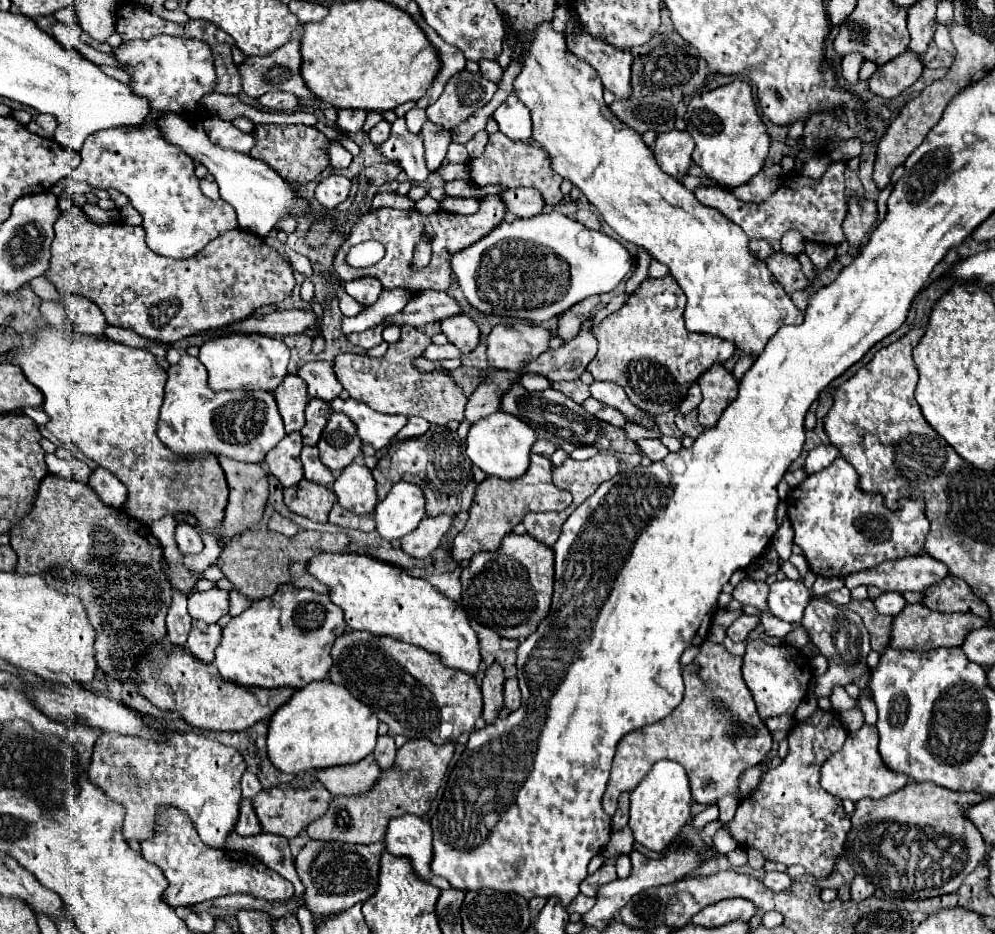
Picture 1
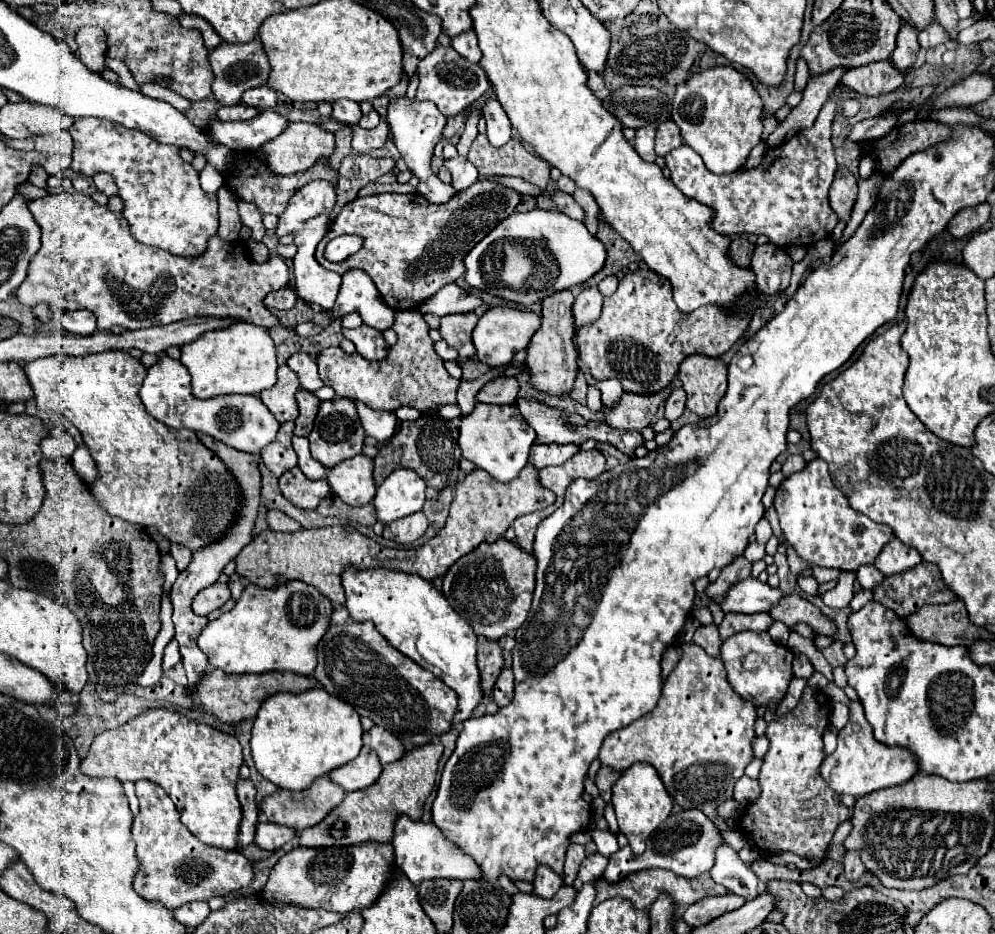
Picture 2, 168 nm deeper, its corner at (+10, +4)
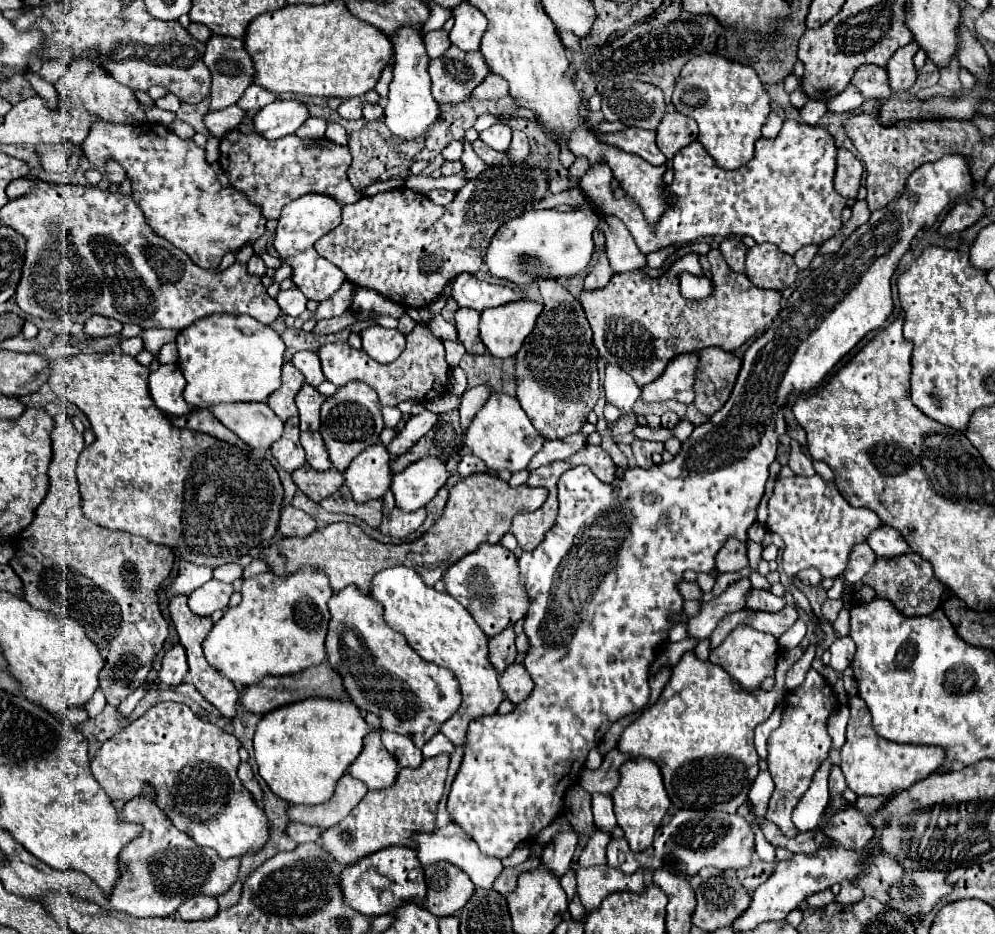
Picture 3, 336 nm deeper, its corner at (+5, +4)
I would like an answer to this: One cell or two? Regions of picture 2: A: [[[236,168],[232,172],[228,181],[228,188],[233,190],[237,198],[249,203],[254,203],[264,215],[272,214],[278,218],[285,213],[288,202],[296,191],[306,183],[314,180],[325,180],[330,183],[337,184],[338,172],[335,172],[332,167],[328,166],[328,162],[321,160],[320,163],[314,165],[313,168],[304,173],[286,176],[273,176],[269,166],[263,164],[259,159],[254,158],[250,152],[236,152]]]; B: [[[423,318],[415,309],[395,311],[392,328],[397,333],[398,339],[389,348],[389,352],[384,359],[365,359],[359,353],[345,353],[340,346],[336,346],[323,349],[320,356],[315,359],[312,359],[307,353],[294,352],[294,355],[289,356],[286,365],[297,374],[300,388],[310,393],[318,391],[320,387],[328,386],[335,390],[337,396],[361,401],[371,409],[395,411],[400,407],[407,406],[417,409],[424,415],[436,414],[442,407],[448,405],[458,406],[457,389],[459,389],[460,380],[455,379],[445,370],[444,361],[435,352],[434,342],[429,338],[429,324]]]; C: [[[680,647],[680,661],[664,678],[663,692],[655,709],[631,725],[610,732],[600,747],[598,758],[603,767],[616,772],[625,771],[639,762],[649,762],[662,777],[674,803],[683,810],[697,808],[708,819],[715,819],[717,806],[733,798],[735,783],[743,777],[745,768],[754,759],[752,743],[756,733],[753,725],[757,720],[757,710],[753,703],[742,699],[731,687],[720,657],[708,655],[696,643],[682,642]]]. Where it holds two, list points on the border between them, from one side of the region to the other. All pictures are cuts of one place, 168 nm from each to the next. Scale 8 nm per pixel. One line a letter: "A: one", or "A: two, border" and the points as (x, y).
A: one
B: two, border (315, 359), (318, 375), (325, 385)
C: one

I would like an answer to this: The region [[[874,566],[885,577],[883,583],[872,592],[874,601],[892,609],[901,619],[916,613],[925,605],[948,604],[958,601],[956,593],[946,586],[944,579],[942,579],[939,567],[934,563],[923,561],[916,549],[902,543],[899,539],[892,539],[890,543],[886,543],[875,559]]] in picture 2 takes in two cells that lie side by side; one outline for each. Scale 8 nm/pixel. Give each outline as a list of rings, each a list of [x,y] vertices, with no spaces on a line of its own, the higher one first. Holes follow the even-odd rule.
[[[892,539],[890,543],[886,543],[879,553],[874,561],[874,566],[882,576],[890,577],[906,573],[922,562],[923,559],[916,549],[902,543],[899,539]]]
[[[926,561],[919,563],[919,565],[916,565],[910,571],[906,571],[906,573],[901,573],[901,575],[885,577],[883,583],[878,585],[872,593],[874,601],[878,601],[881,605],[895,611],[901,619],[908,617],[909,614],[916,613],[925,605],[948,604],[958,601],[956,593],[946,586],[944,579],[942,579],[939,567]]]

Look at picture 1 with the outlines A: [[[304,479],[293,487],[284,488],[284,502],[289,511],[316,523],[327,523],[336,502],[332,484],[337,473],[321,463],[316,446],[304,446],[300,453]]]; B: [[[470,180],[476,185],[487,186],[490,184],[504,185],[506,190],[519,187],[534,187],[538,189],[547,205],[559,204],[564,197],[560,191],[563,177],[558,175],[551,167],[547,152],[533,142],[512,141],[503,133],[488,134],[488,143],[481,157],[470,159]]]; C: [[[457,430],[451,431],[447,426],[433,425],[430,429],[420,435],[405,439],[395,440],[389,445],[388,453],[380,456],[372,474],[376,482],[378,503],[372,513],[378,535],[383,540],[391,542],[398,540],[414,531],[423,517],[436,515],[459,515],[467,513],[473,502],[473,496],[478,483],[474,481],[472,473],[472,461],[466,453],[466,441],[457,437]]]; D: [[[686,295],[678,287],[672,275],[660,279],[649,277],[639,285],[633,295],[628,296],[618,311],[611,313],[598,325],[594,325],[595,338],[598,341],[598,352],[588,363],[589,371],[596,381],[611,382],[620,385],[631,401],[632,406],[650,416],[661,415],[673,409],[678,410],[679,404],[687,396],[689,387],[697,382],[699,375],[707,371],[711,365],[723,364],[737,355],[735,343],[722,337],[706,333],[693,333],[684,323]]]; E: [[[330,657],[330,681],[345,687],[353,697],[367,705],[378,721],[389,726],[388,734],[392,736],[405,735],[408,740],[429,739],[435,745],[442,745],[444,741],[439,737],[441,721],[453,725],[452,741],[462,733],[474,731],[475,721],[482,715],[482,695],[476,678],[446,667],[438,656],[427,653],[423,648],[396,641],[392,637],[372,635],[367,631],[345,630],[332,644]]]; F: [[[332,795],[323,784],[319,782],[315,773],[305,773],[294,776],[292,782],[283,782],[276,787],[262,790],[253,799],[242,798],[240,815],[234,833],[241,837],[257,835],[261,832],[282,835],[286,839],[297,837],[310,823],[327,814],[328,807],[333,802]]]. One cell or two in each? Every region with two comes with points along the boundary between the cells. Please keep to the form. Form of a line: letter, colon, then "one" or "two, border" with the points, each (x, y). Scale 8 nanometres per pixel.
A: two, border (304, 479), (307, 478), (310, 481), (331, 488)
B: one
C: two, border (378, 502), (397, 482), (406, 480), (421, 488), (424, 494), (426, 515)
D: one
E: one
F: two, border (252, 799), (254, 811), (262, 831)

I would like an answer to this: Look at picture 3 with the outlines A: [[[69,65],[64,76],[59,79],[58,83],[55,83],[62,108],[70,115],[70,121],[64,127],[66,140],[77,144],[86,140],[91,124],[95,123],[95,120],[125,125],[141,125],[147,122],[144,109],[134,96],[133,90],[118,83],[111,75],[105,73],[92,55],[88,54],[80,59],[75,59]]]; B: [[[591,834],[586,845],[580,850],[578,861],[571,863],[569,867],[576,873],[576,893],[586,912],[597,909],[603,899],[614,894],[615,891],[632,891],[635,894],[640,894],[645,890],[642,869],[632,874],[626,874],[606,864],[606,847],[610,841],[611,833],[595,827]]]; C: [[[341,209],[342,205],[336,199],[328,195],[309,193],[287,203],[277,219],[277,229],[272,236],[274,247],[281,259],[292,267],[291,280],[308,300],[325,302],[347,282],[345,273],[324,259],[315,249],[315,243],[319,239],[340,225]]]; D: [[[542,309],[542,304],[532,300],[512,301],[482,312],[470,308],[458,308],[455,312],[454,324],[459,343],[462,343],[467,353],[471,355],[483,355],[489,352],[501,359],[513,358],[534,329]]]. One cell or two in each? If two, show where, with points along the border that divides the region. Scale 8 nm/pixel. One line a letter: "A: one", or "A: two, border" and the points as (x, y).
A: one
B: two, border (576, 862), (582, 866), (606, 865)
C: one
D: two, border (481, 312), (478, 322), (478, 334), (487, 351)

